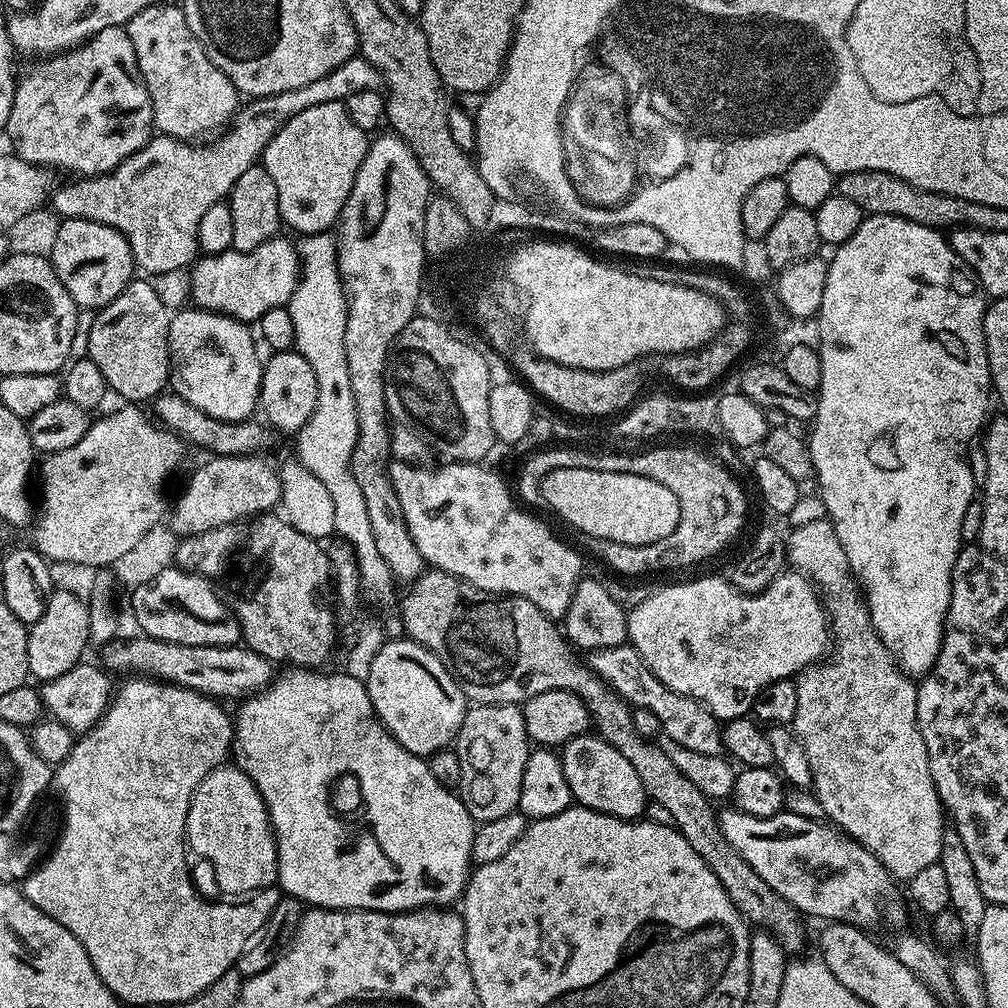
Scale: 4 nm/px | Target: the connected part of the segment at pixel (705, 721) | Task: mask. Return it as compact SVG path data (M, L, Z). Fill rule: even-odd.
M625 642L613 648L598 648L587 657L586 663L617 692L632 708L645 708L657 716L660 731L665 737L678 746L686 746L686 750L694 750L698 754L721 755L722 724L715 714L702 702L694 698L686 698L686 694L678 694L678 690L670 690L642 662L642 654Z

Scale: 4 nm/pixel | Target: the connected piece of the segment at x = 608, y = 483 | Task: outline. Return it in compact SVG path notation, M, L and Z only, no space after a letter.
M559 468L539 481L544 500L569 524L592 540L619 544L653 544L678 526L680 507L674 490L633 472Z

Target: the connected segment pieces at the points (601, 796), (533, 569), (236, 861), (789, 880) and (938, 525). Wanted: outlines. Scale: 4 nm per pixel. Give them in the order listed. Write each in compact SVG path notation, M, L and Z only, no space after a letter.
M585 734L574 738L563 745L559 757L572 799L579 807L593 808L623 820L635 820L645 815L649 798L642 786L642 778L638 778L638 770L634 770L630 761L622 758L622 754L618 754L603 736Z
M396 462L390 468L392 485L398 494L398 502L402 502L408 532L425 562L433 569L449 572L487 592L526 598L550 617L564 617L576 585L582 579L579 554L570 545L563 544L542 521L519 512L503 478L484 468L488 466L483 463L444 462L441 468L432 467Z
M234 764L215 768L196 787L187 814L185 841L193 857L198 856L210 864L219 890L226 894L254 894L277 881L277 844L268 808L249 776Z
M728 806L725 812L721 811L719 818L726 842L730 842L737 854L750 862L750 866L754 866L754 870L758 870L758 874L805 917L825 916L825 921L853 924L865 930L880 927L900 930L905 927L903 924L908 920L909 905L901 889L900 892L896 889L897 881L882 866L882 862L874 858L874 854L867 852L861 844L844 835L831 823L800 817L787 810L781 810L770 818L758 818L740 812L735 806Z
M865 215L862 226L858 226L858 230L854 230L854 234L850 234L850 238L833 251L836 253L828 260L826 294L818 313L818 351L822 362L822 382L816 398L812 436L808 440L814 467L814 484L820 487L817 488L818 494L828 511L827 519L831 520L838 534L838 542L842 542L846 550L846 562L850 562L850 570L860 581L870 618L874 622L874 630L891 650L892 657L901 670L913 678L923 678L932 671L942 646L944 623L952 597L952 571L962 547L962 518L966 518L966 506L970 506L978 492L978 476L977 473L976 476L972 473L968 447L985 427L986 417L989 415L988 396L990 400L990 393L993 391L988 351L984 345L985 294L966 262L962 262L951 243L940 236L943 235L937 229L918 226L918 222L910 222L906 218Z

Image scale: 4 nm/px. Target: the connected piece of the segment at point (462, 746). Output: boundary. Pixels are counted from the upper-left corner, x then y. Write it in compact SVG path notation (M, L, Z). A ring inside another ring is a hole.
M477 704L468 713L454 741L454 751L462 766L458 795L473 820L483 822L517 811L522 794L522 774L526 770L530 741L523 711L515 704Z

